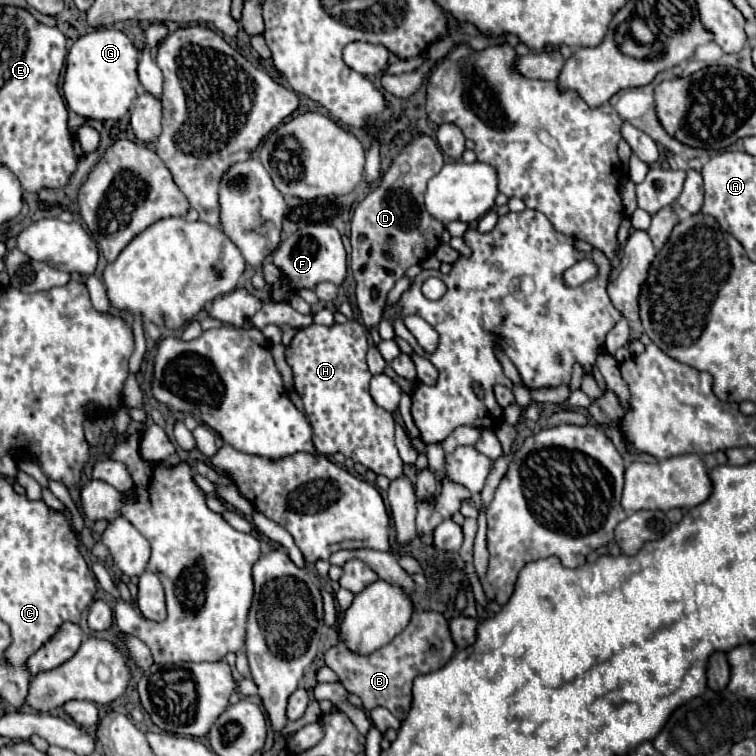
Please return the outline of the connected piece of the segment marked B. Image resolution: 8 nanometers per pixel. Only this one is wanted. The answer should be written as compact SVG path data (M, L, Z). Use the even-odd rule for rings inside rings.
M428 610L428 612L414 612L410 624L390 644L378 648L368 656L352 654L350 650L346 650L342 642L336 644L326 652L326 666L330 666L338 674L342 686L350 694L362 698L364 710L382 706L388 708L398 720L404 720L412 706L412 680L420 674L430 674L434 670L440 670L452 658L454 650L456 646L450 636L448 622L440 612Z

